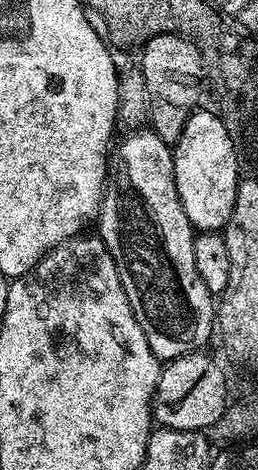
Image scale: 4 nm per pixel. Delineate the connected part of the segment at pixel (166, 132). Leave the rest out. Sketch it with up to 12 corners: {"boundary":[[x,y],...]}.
{"boundary":[[163,33],[143,45],[151,132],[175,146],[202,101],[204,56]]}

